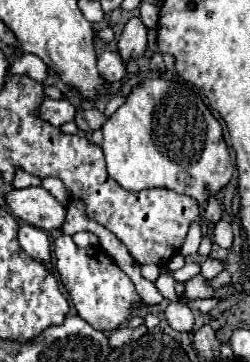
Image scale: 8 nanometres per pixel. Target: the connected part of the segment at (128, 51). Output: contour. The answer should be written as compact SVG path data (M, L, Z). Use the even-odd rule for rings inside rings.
M133 17L127 21L127 25L121 31L121 37L117 39L117 53L123 61L131 61L139 55L143 55L147 49L147 27L139 17Z

